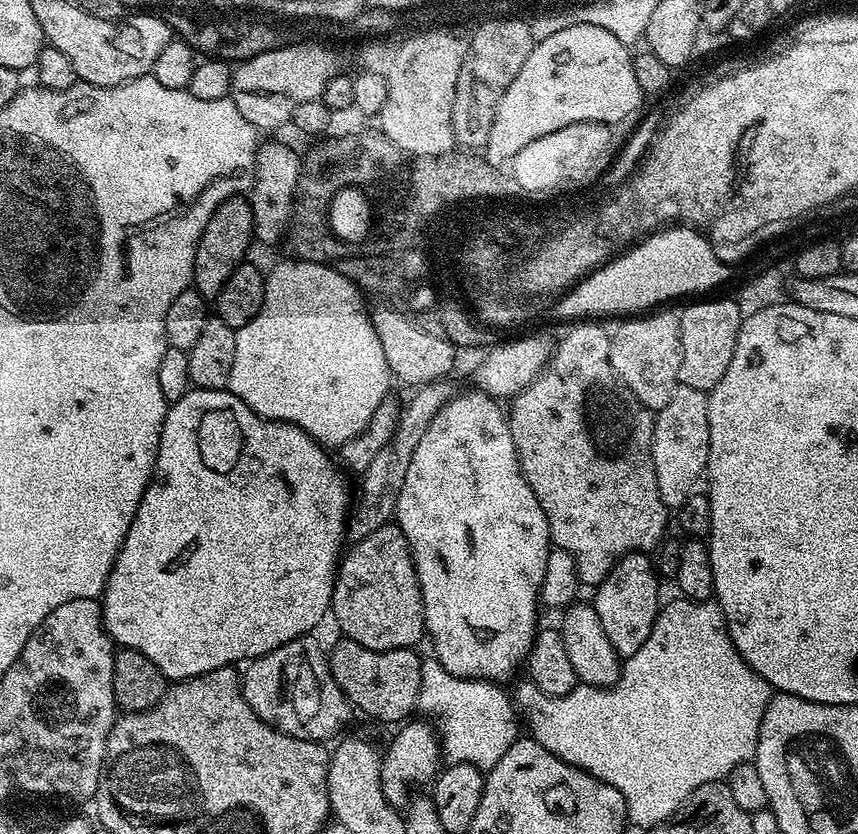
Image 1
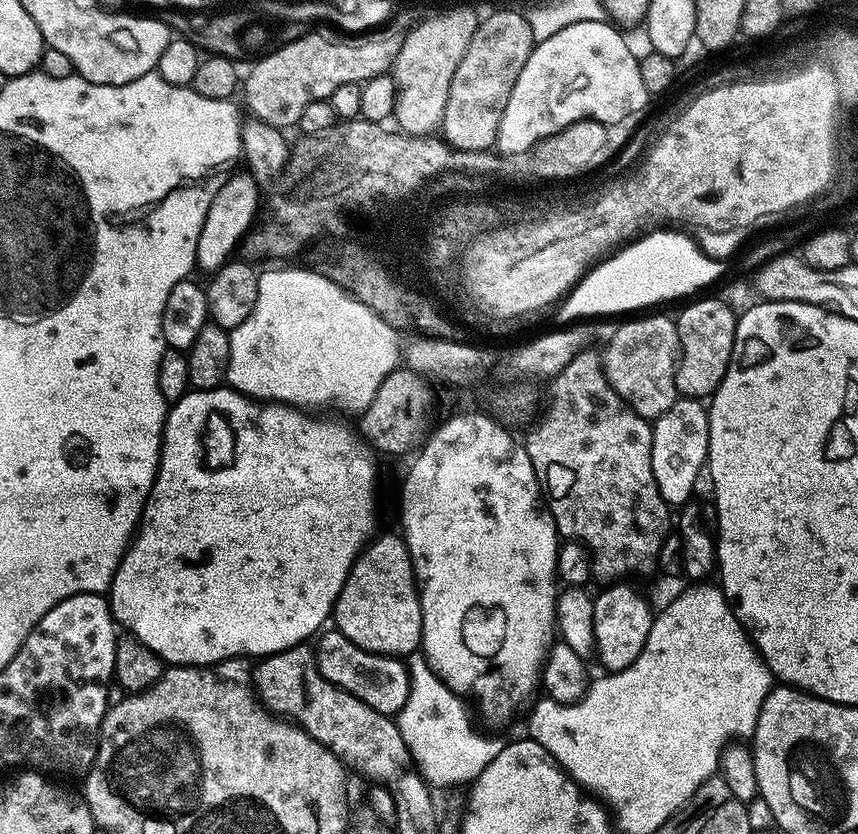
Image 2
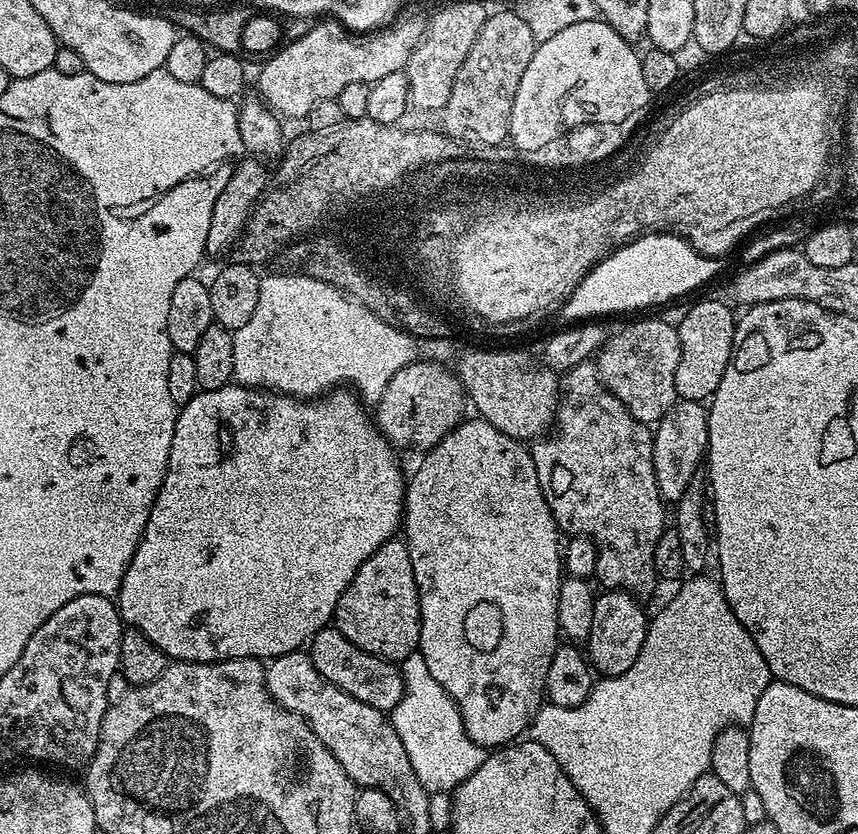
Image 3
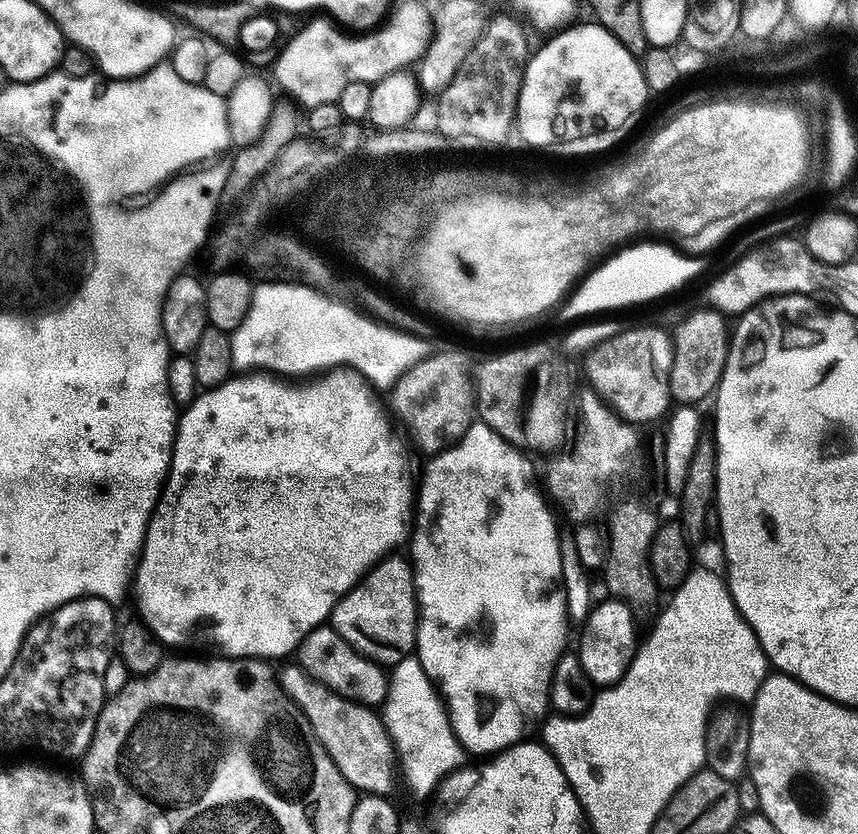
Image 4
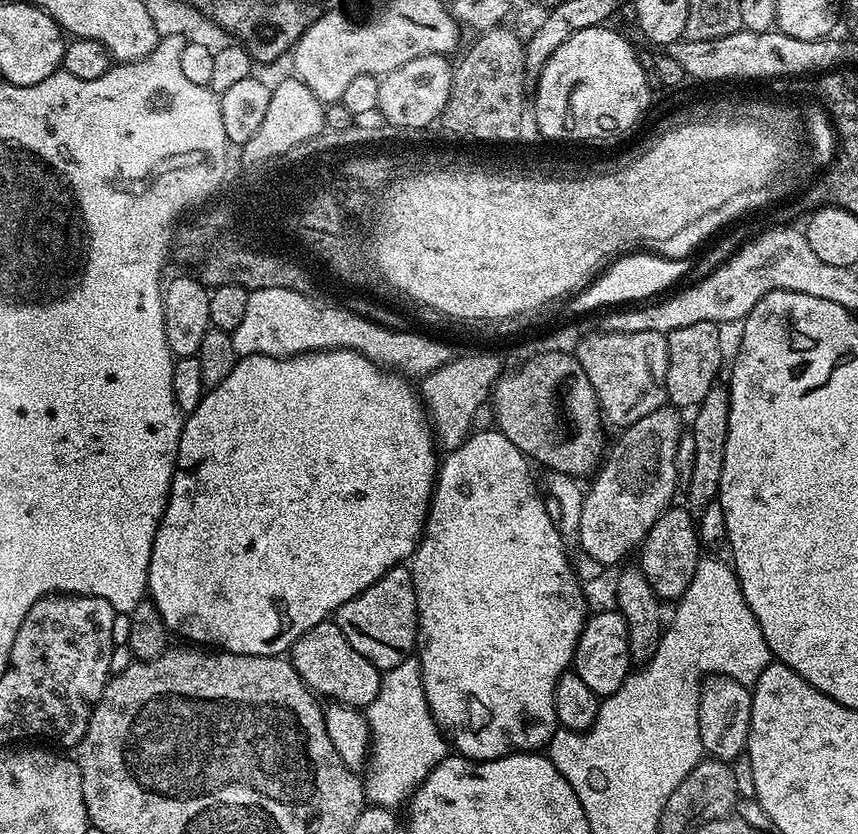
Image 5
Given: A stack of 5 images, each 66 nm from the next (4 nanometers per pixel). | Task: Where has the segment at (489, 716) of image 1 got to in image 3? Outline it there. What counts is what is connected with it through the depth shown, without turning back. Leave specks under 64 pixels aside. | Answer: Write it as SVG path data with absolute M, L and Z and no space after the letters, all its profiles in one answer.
M419 651L412 652L402 661L402 675L404 677L404 693L390 713L390 719L398 738L402 738L402 746L406 750L406 758L410 760L412 772L418 778L421 786L430 794L455 789L457 784L465 780L486 759L485 749L475 744L468 736L467 730L460 717L460 709L455 700L448 697L448 691L438 682L434 682L434 674L426 666L424 657Z

